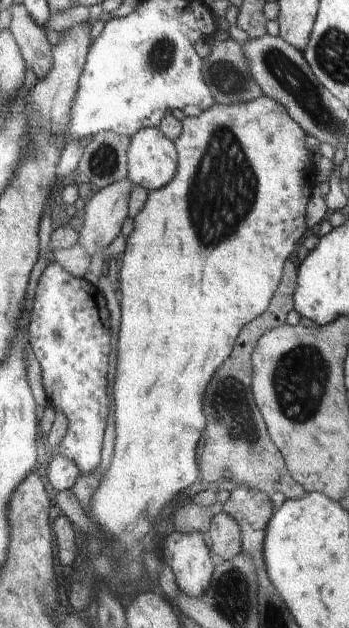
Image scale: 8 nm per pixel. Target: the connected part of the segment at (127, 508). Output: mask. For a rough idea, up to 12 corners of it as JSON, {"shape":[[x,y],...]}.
{"shape":[[264,94],[183,116],[119,273],[76,609],[202,479],[204,391],[316,185]]}

